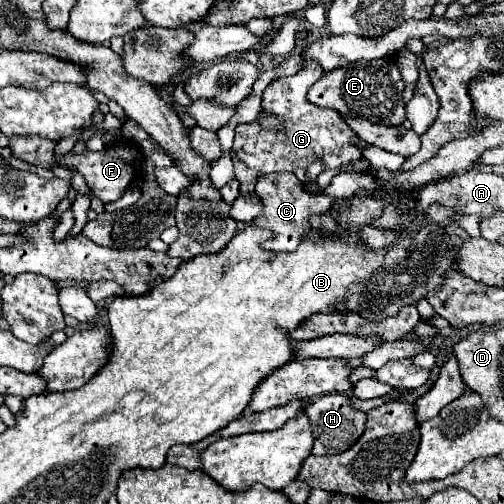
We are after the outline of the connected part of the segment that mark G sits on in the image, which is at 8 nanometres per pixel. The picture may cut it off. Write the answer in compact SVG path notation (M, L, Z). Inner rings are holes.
M306 59L304 71L292 77L276 79L266 87L262 95L262 109L266 113L278 115L282 119L282 129L266 131L266 127L262 127L258 121L240 123L236 127L234 151L242 163L246 163L250 169L260 171L260 175L268 175L294 171L296 167L308 167L316 159L324 161L328 169L338 169L362 157L360 149L352 145L352 137L356 137L356 133L346 125L342 115L332 109L320 109L306 99L308 89L322 77L322 73L324 71L320 69L318 61Z

